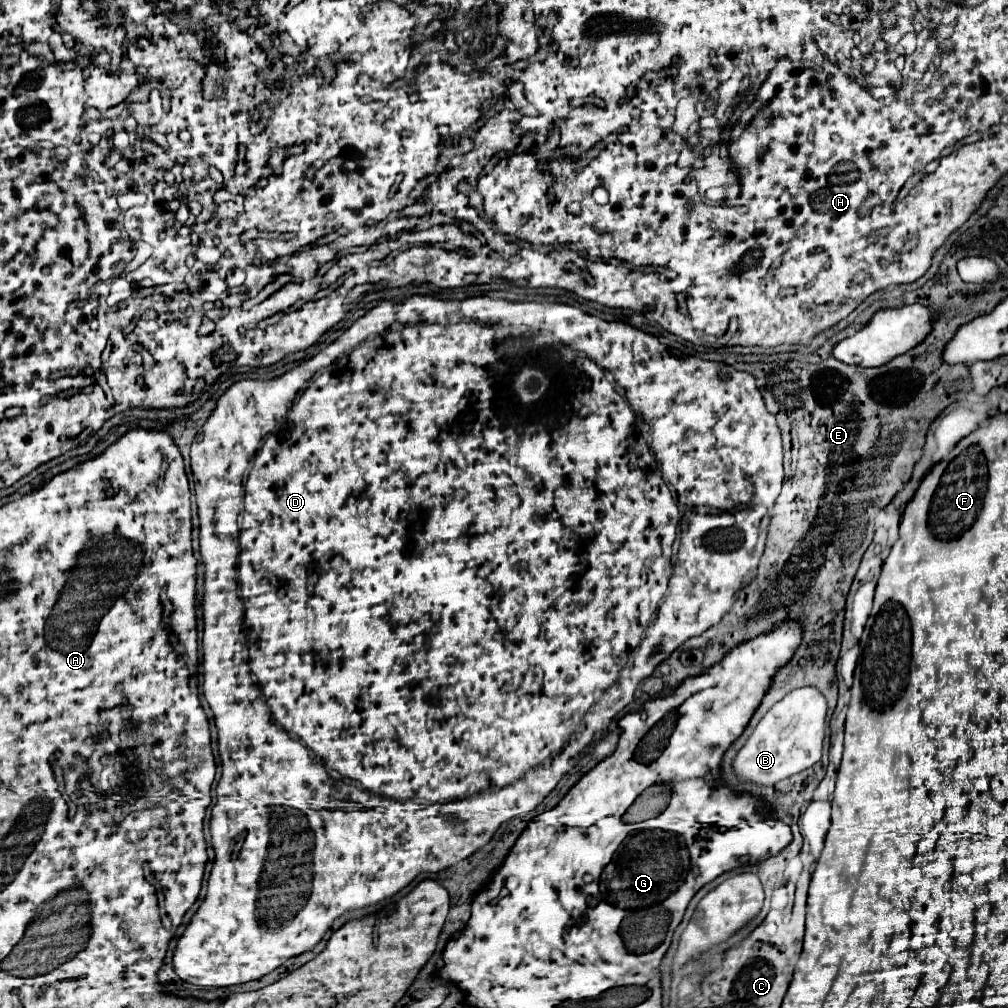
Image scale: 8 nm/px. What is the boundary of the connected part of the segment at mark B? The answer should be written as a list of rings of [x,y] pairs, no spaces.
[[[813,686],[789,692],[761,718],[747,744],[739,750],[733,762],[737,776],[755,784],[773,784],[817,764],[826,737],[827,710],[825,696]]]

